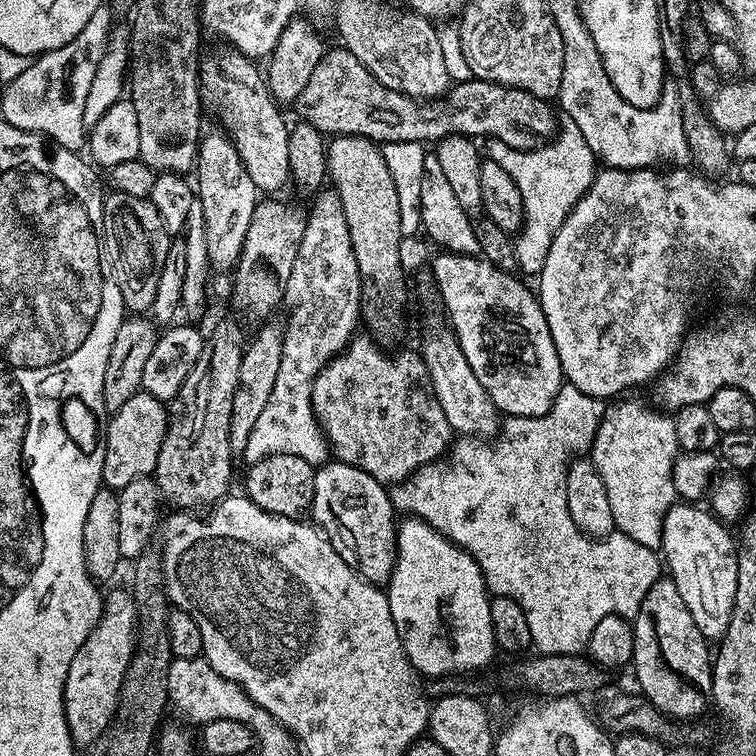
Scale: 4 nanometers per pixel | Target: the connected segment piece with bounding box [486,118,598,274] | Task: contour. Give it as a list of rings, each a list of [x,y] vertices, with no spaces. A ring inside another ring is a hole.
[[[567,118],[559,121],[558,131],[551,142],[545,142],[537,147],[527,150],[511,148],[506,146],[506,142],[497,140],[488,140],[486,146],[488,146],[487,159],[499,162],[502,170],[506,170],[510,178],[514,178],[524,203],[524,227],[514,240],[519,271],[538,274],[542,266],[546,266],[546,254],[550,254],[550,242],[554,234],[562,226],[562,222],[570,214],[572,207],[584,197],[586,190],[592,185],[592,179],[598,171],[596,156],[590,150],[590,146],[586,146],[586,138],[582,138],[582,130],[578,130],[576,123]]]

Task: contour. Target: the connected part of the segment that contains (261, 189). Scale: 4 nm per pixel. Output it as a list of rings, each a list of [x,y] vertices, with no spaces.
[[[223,50],[213,60],[201,59],[198,64],[200,71],[200,99],[203,107],[220,115],[223,131],[231,136],[233,146],[238,150],[238,158],[242,158],[242,166],[246,166],[246,174],[250,174],[250,182],[254,182],[257,193],[280,194],[284,187],[289,187],[290,174],[290,142],[288,141],[289,121],[284,121],[281,107],[272,97],[268,82],[263,71],[255,68],[253,61],[240,55],[235,50]]]

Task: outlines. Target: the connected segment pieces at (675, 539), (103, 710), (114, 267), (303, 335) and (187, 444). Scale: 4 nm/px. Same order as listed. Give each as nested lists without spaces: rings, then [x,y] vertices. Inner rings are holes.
[[[677,502],[664,519],[662,560],[670,579],[678,586],[690,618],[702,630],[704,639],[719,642],[730,626],[738,594],[738,540],[707,507],[692,502]]]
[[[116,588],[107,593],[102,622],[82,642],[70,662],[64,687],[64,713],[72,743],[88,748],[109,731],[120,701],[120,691],[136,650],[136,607],[131,591]]]
[[[109,191],[104,196],[104,251],[108,257],[108,268],[118,282],[118,290],[124,299],[125,309],[132,314],[144,314],[151,309],[158,278],[162,270],[169,267],[168,247],[173,237],[165,230],[158,210],[151,199],[134,198],[130,194]]]
[[[327,191],[315,197],[312,213],[307,213],[302,246],[298,246],[298,258],[294,258],[294,270],[290,270],[290,282],[286,282],[284,304],[288,320],[283,321],[282,363],[274,382],[274,394],[270,394],[270,402],[262,409],[242,454],[248,466],[274,454],[294,454],[314,466],[327,464],[330,459],[328,438],[312,408],[312,387],[317,374],[357,335],[356,327],[362,324],[362,297],[346,214],[342,214],[342,202],[336,191]]]
[[[224,320],[216,329],[212,332],[212,337],[209,335],[204,341],[204,349],[202,354],[198,358],[198,362],[195,362],[194,368],[190,370],[189,377],[186,378],[181,388],[178,390],[176,396],[172,397],[170,401],[170,411],[168,413],[168,429],[164,435],[164,441],[162,442],[162,450],[158,450],[158,462],[156,463],[156,470],[154,473],[154,479],[160,488],[161,497],[165,501],[168,500],[180,510],[207,510],[214,504],[220,503],[225,496],[229,495],[230,489],[228,488],[232,484],[232,460],[234,460],[234,453],[230,450],[230,405],[234,402],[234,389],[238,386],[238,366],[242,366],[242,354],[244,353],[244,346],[246,343],[246,335],[232,320]]]

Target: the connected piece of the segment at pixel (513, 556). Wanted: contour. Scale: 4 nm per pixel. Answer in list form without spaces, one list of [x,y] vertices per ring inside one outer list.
[[[565,382],[560,386],[560,393],[554,402],[554,406],[546,414],[541,416],[507,417],[503,421],[500,432],[500,436],[504,438],[504,441],[499,444],[498,448],[494,448],[490,445],[492,443],[484,438],[457,439],[447,453],[446,461],[448,460],[448,464],[437,462],[422,466],[407,480],[404,480],[401,484],[391,485],[390,488],[392,506],[397,513],[411,514],[417,520],[424,520],[431,528],[441,532],[447,540],[454,542],[460,548],[466,549],[478,562],[489,593],[492,596],[514,598],[514,602],[518,602],[518,606],[522,606],[522,614],[526,614],[526,622],[530,626],[535,651],[545,656],[575,656],[583,653],[590,642],[594,626],[598,626],[598,622],[602,622],[602,618],[614,615],[625,618],[635,617],[636,612],[646,598],[646,594],[662,576],[662,560],[653,549],[642,546],[642,542],[634,542],[634,538],[617,531],[612,532],[611,535],[604,539],[593,539],[575,525],[573,518],[570,516],[570,510],[567,508],[567,490],[562,469],[577,454],[584,454],[589,451],[594,438],[598,434],[598,426],[604,417],[605,407],[605,401],[594,398],[590,394],[582,394],[582,390],[578,390],[578,386]]]

